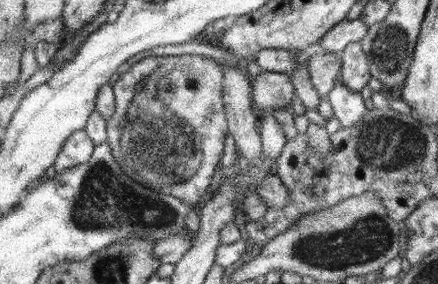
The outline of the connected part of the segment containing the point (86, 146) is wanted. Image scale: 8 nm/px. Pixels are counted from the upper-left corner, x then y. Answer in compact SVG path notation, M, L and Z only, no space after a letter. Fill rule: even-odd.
M85 131L73 134L65 143L64 150L61 151L52 172L64 173L65 170L88 163L93 157L95 147L95 143Z

